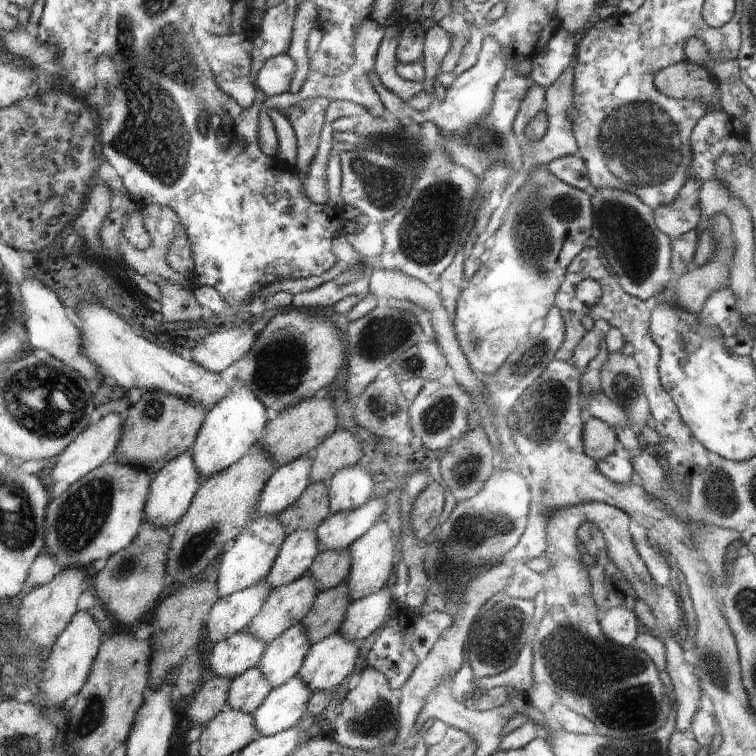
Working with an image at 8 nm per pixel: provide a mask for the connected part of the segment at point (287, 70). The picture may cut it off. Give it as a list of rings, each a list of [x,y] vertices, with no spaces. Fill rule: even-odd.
[[[280,53],[269,58],[262,65],[261,70],[254,75],[256,88],[267,97],[289,92],[289,86],[296,74],[296,62],[290,55]]]

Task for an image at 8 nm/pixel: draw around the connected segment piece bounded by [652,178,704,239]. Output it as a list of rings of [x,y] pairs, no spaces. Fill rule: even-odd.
[[[689,178],[687,184],[680,189],[679,196],[674,202],[658,206],[652,212],[656,228],[668,238],[682,237],[698,226],[703,218],[699,194],[702,192],[703,181],[700,178]]]

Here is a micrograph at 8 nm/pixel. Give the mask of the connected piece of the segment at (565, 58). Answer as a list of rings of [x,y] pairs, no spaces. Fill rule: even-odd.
[[[564,28],[558,29],[546,46],[546,51],[532,61],[530,77],[534,84],[544,89],[552,86],[570,66],[572,57],[577,53],[577,45],[573,34]]]

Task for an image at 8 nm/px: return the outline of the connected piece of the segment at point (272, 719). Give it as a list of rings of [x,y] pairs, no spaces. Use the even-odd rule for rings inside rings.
[[[299,677],[273,688],[254,712],[255,726],[261,736],[280,733],[294,726],[306,710],[308,696],[310,690]]]

